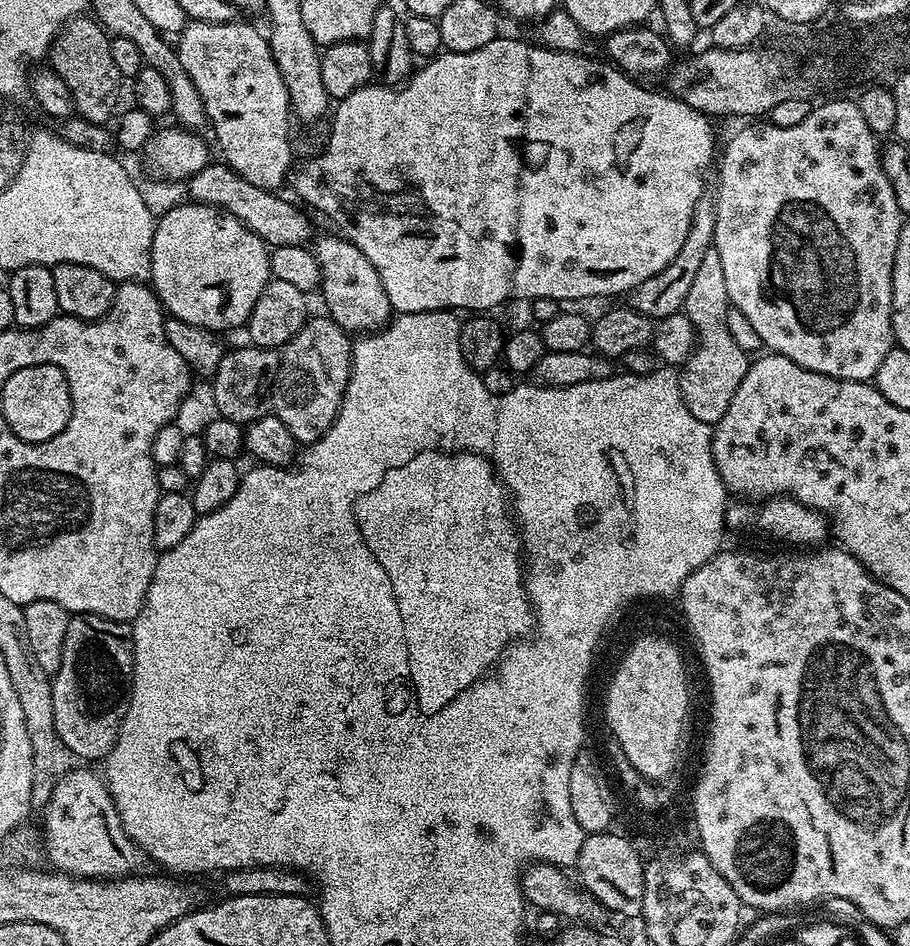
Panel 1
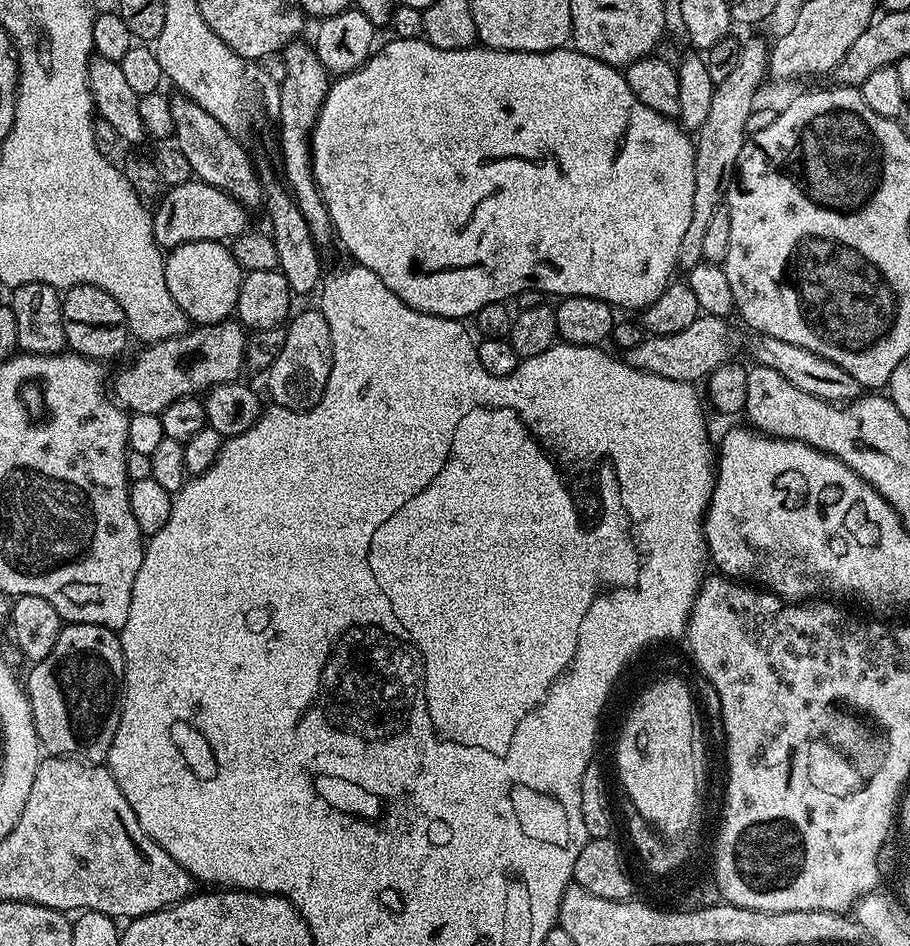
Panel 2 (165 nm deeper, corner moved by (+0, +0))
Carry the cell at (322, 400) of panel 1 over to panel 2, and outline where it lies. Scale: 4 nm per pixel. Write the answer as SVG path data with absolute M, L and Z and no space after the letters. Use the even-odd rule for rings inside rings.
M318 310L298 312L287 321L286 346L282 346L282 351L274 358L266 377L268 376L268 392L272 395L271 403L295 412L306 412L324 397L326 382L330 378L332 327Z

